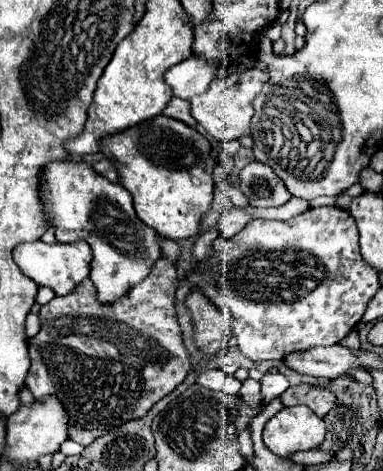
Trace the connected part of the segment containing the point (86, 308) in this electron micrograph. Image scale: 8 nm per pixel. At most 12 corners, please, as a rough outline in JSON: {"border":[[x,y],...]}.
{"border":[[163,257],[125,299],[39,309],[25,385],[83,447],[183,383]]}

